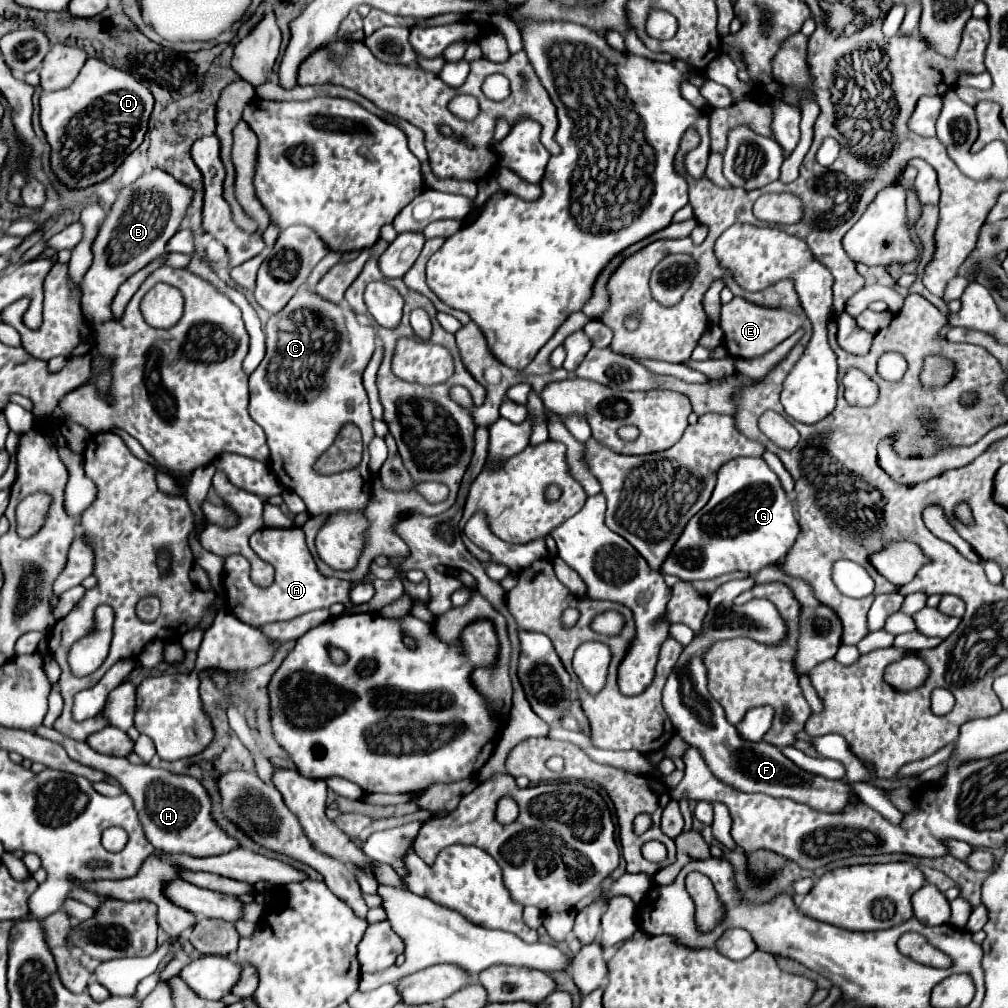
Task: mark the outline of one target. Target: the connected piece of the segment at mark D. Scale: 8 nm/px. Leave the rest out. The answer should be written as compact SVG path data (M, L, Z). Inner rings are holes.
M88 59L68 89L42 93L40 97L40 125L52 147L50 167L58 181L68 189L88 189L106 181L124 163L124 159L136 151L148 129L148 117L152 113L152 93L136 81L130 73L124 73L104 61Z

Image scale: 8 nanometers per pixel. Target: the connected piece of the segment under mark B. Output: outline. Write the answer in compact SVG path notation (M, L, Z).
M150 169L132 187L120 191L92 245L92 267L82 281L81 307L84 317L90 323L104 323L112 319L110 303L118 287L130 275L164 253L164 245L178 231L190 201L192 189L178 183L174 177L160 169Z

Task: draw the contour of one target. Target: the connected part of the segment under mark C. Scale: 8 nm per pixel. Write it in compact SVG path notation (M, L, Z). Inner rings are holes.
M300 289L282 311L278 311L268 319L264 327L266 355L258 365L258 369L250 375L250 417L264 429L268 437L268 447L272 451L270 467L284 487L292 489L304 499L312 515L320 515L320 513L330 515L328 523L320 529L316 537L316 549L324 563L328 563L332 569L344 569L344 571L356 565L356 559L362 551L364 545L362 533L366 529L366 519L362 517L362 509L366 507L372 495L374 475L368 469L366 447L374 437L374 429L372 429L372 415L368 407L368 395L362 387L362 371L366 369L376 349L376 329L372 325L358 325L356 321L350 325L346 315L348 313L340 305L320 299L314 291ZM344 423L354 423L362 429L362 439L364 439L362 463L350 471L342 471L336 475L314 473L312 469L314 461L320 457L320 453L324 453L332 445L334 437L338 435Z

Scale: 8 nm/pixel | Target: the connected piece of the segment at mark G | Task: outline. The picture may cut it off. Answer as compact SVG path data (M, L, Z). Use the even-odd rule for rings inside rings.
M736 457L720 467L718 481L710 501L688 521L672 553L664 561L662 573L676 575L682 581L714 579L730 571L746 571L754 575L762 567L780 561L794 545L796 535L798 523L794 517L794 503L782 489L778 475L760 457Z

